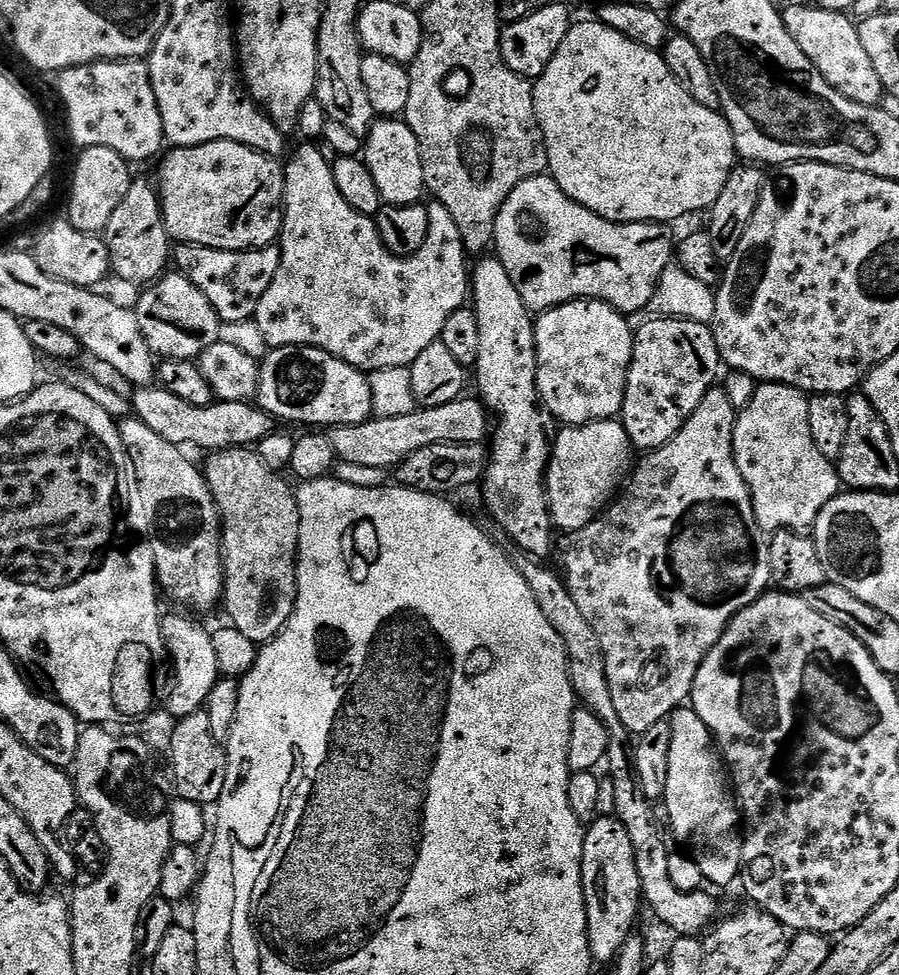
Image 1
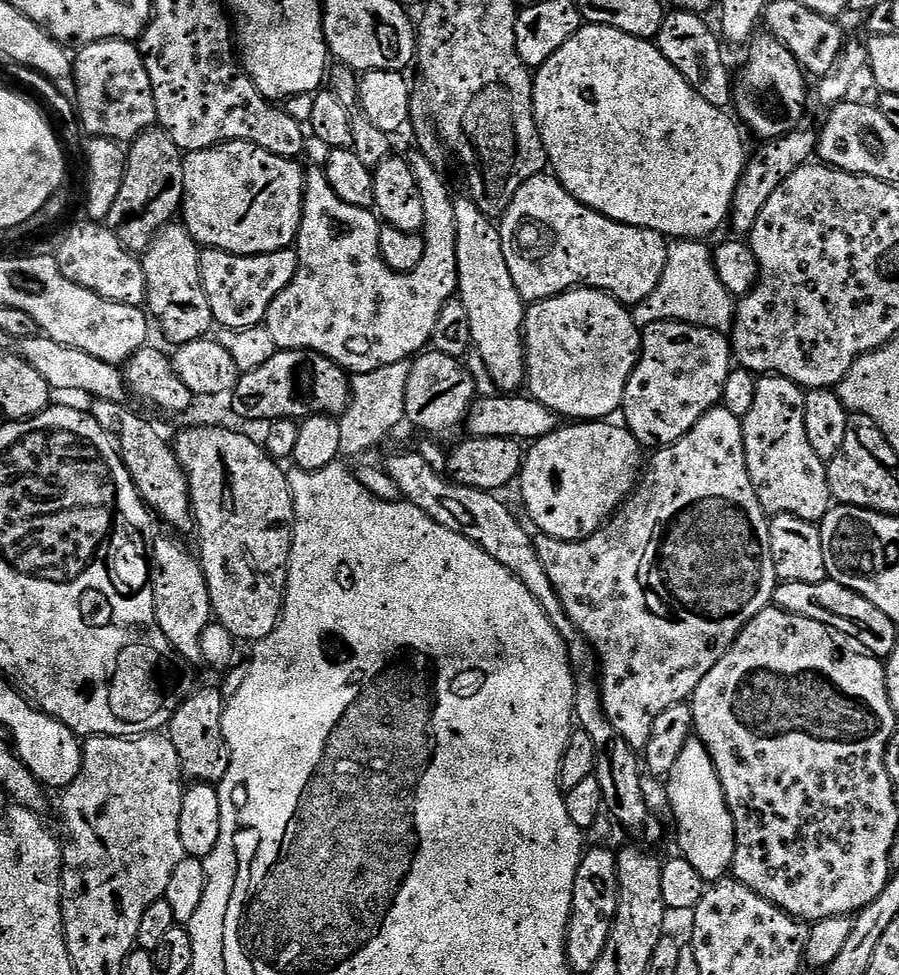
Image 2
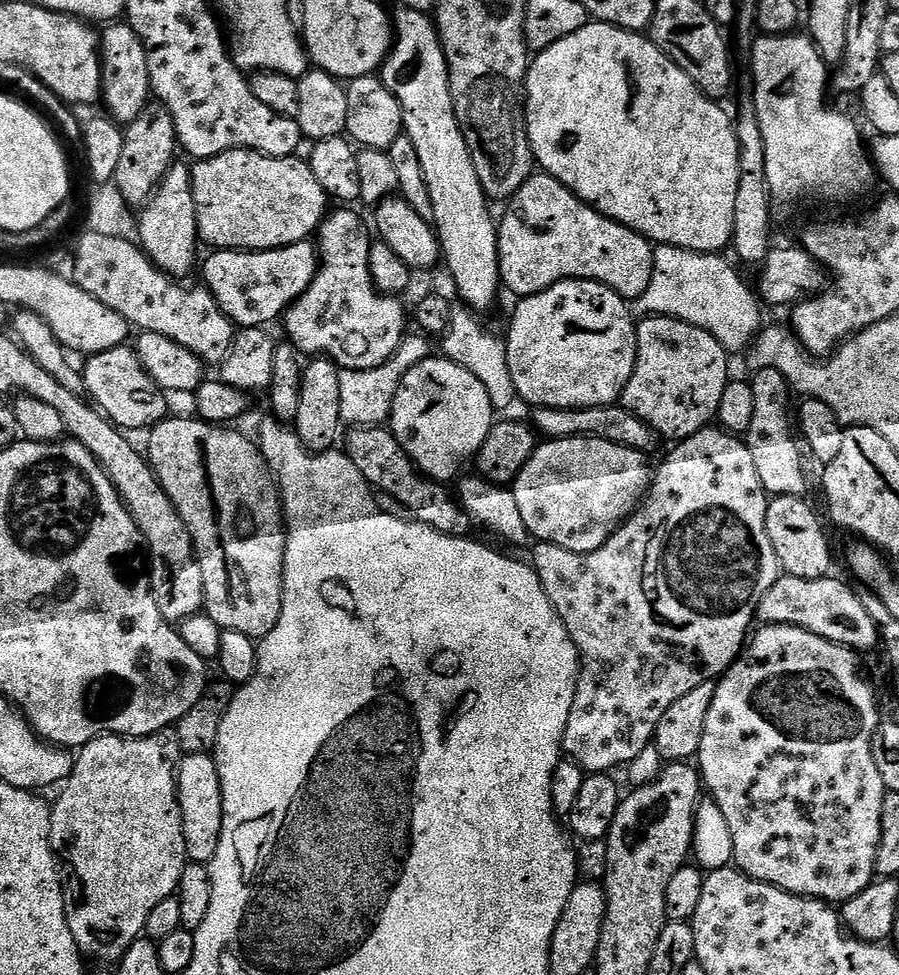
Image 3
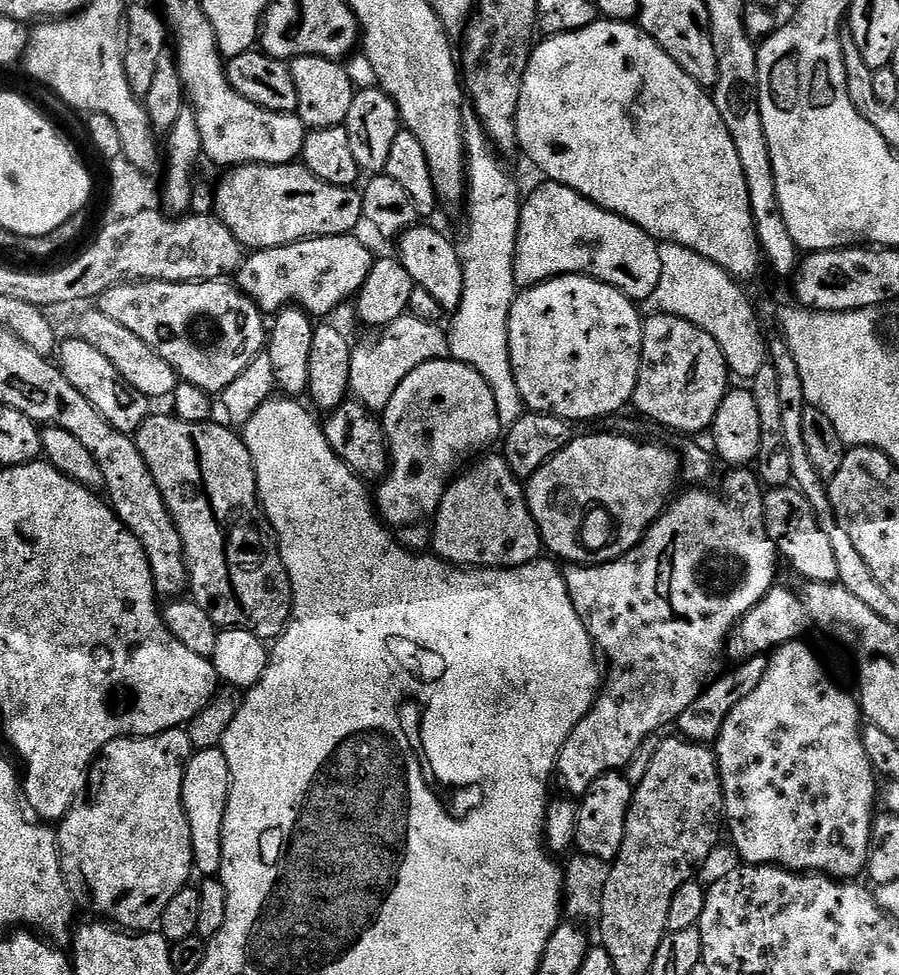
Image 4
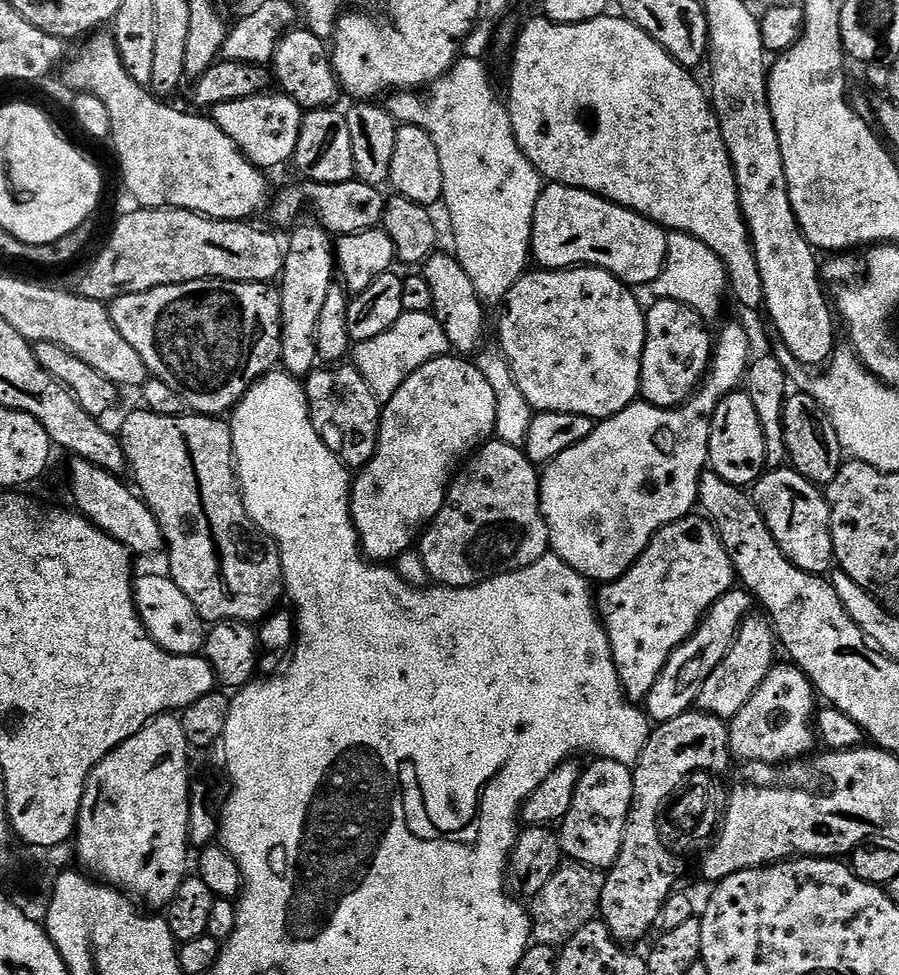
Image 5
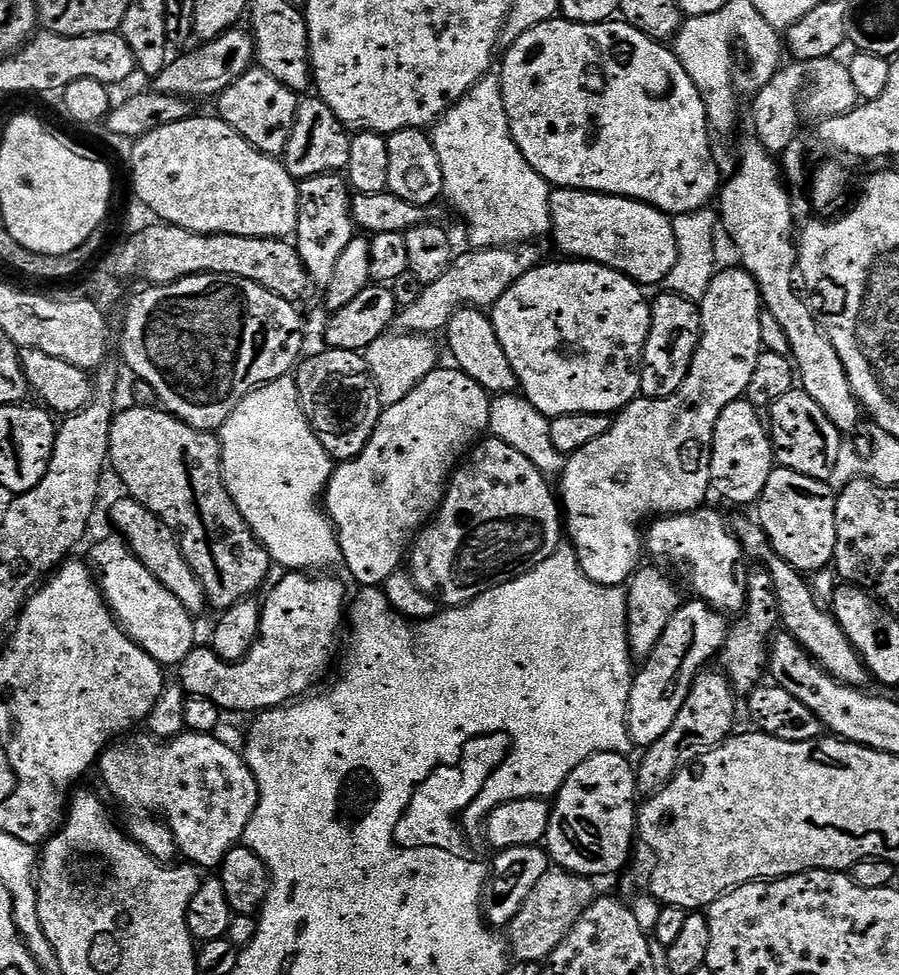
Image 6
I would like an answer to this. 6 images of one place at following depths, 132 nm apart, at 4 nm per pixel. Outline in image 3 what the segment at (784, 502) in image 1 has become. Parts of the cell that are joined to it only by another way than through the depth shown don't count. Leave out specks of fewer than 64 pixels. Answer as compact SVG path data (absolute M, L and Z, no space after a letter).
M762 370L751 377L750 383L754 390L754 418L746 433L746 443L750 454L754 454L754 467L764 491L769 497L804 496L810 481L804 473L805 457L800 457L801 445L794 431L794 396L786 378L778 370Z

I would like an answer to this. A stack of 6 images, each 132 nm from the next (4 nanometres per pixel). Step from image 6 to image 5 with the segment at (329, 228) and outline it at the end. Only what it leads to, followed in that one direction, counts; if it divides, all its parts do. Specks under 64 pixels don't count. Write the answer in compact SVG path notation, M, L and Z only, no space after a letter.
M300 222L291 229L292 237L284 248L284 271L279 277L278 299L280 301L280 363L279 367L291 376L307 378L317 367L316 331L318 317L326 302L326 294L334 286L335 257L334 240L319 223Z

